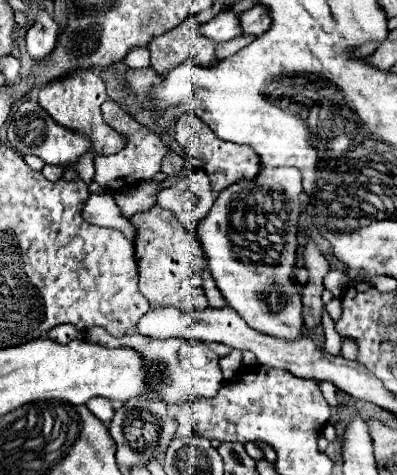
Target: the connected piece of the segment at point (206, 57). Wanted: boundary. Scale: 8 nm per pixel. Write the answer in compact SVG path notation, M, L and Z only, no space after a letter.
M186 18L180 26L168 30L166 34L154 36L148 42L150 62L160 76L184 64L184 60L192 60L200 68L210 68L216 64L216 44L212 40L204 40L200 36L200 26L194 18Z

